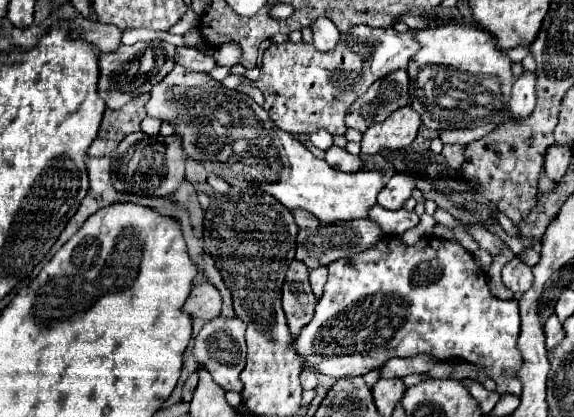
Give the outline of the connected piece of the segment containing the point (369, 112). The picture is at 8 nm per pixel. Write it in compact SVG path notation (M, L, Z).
M406 70L390 72L376 80L364 96L360 96L346 114L346 126L366 132L372 124L386 120L394 110L408 106L410 78Z

